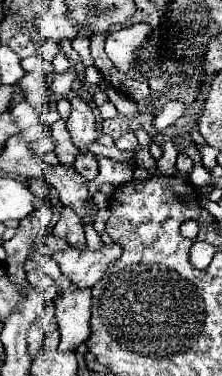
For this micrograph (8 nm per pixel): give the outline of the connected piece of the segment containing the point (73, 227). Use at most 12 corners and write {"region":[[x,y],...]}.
{"region":[[69,206],[53,228],[53,236],[69,244],[85,244],[83,222]]}

